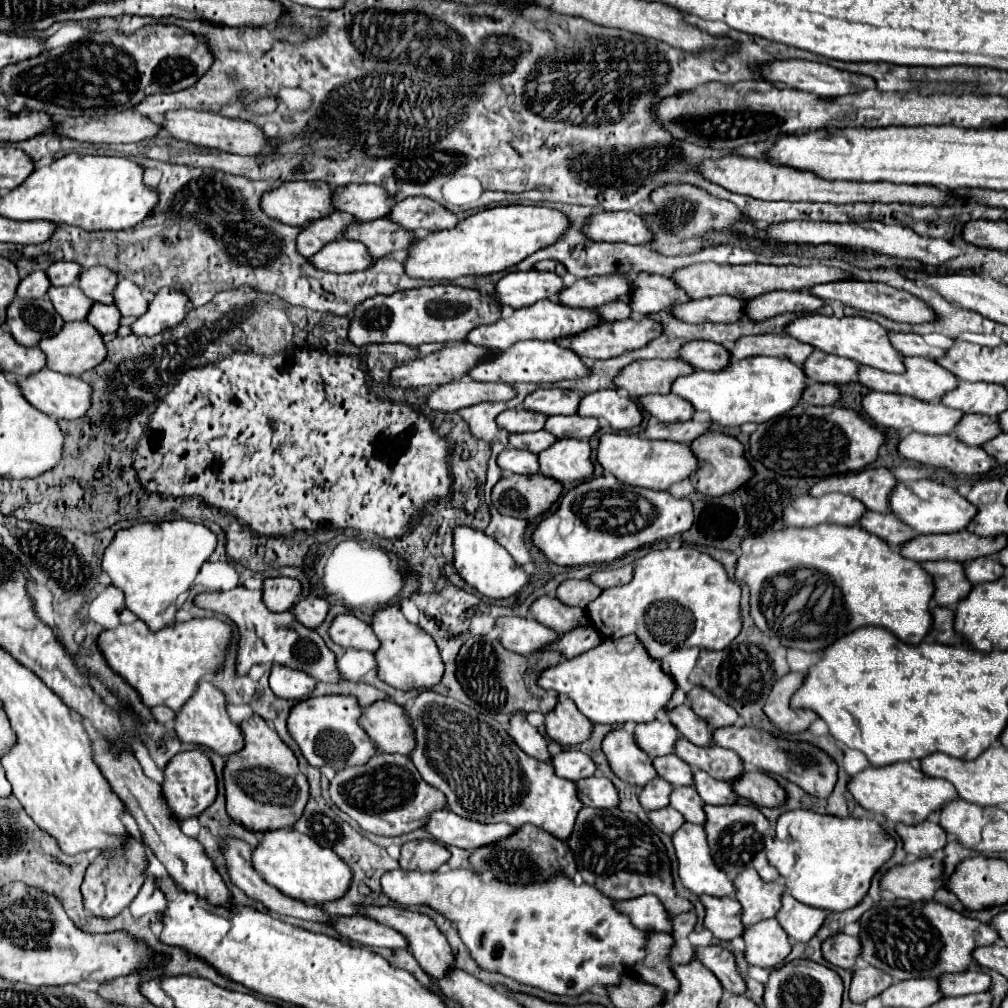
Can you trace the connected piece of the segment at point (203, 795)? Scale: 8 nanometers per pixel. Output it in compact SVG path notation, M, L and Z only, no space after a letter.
M200 750L176 754L164 770L162 792L172 812L176 812L176 818L190 818L190 816L202 814L216 800L216 794L218 794L218 782L212 768L212 760Z

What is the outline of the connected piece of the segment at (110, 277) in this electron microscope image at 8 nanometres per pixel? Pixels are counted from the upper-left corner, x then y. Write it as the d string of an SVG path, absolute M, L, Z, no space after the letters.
M92 266L84 270L78 278L80 290L90 296L94 302L112 304L114 302L114 288L118 284L118 274L108 270L106 266Z

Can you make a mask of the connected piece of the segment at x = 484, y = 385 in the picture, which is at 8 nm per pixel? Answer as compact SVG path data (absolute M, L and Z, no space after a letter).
M456 380L452 384L444 384L436 388L430 398L428 406L440 412L458 412L462 408L480 404L480 402L504 402L516 396L514 386L500 384L500 382L476 382L476 380Z

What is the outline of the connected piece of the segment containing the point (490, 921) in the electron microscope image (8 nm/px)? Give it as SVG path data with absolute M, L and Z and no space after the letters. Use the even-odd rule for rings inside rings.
M466 868L444 870L444 872L428 872L428 874L392 870L392 872L388 872L388 874L382 876L382 890L384 890L384 894L386 894L392 902L396 902L396 904L400 904L400 906L404 906L404 908L410 908L410 906L428 906L428 908L440 912L446 920L450 920L450 922L456 926L462 942L466 944L470 956L476 960L476 964L478 964L480 968L484 968L484 970L488 970L488 972L500 972L500 974L508 976L508 978L516 980L518 984L526 984L526 986L532 986L532 988L540 988L540 990L550 992L550 994L558 994L558 996L582 996L584 992L592 990L592 986L616 986L616 984L620 984L620 978L622 978L622 976L634 976L634 978L636 978L634 966L636 966L638 962L642 962L644 956L646 956L648 932L638 930L638 928L630 922L630 918L628 918L626 914L622 914L622 912L614 906L614 900L610 900L608 896L604 896L598 888L594 888L594 886L590 886L590 884L580 884L580 886L576 886L576 884L572 882L572 878L564 876L562 872L550 876L548 880L544 880L544 882L540 882L540 884L510 884L508 880L498 880L498 878L490 878L490 882L488 882L488 880L484 880L482 874L478 874L476 870L466 870ZM456 890L458 890L458 900L454 902L454 900L450 898L450 894L456 892Z

